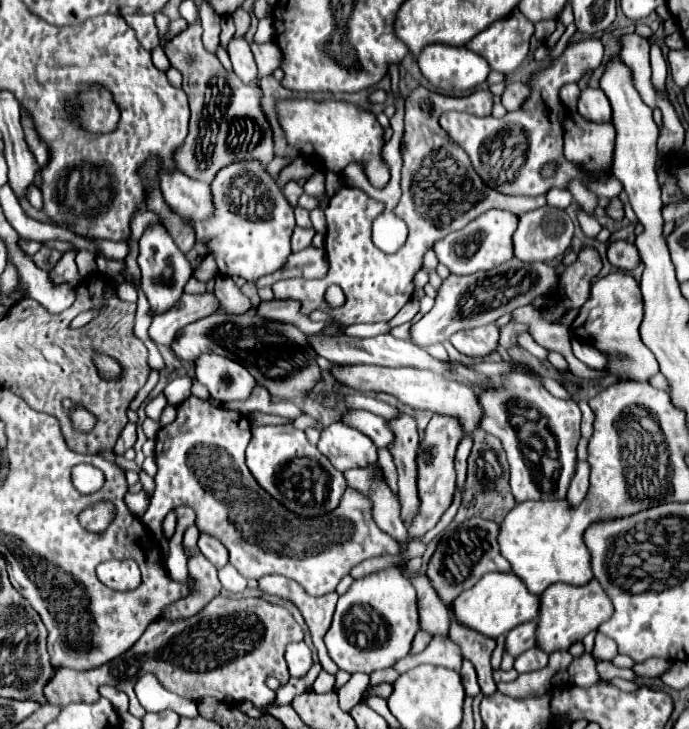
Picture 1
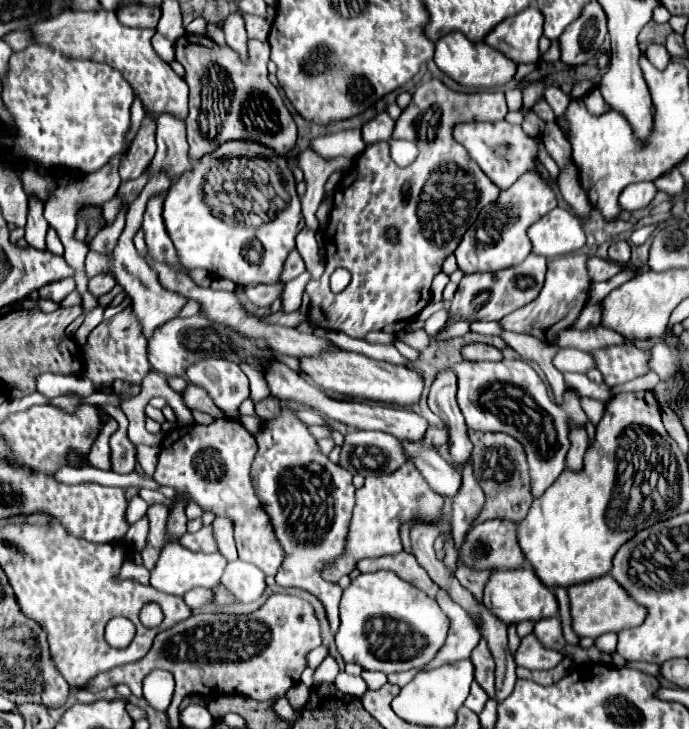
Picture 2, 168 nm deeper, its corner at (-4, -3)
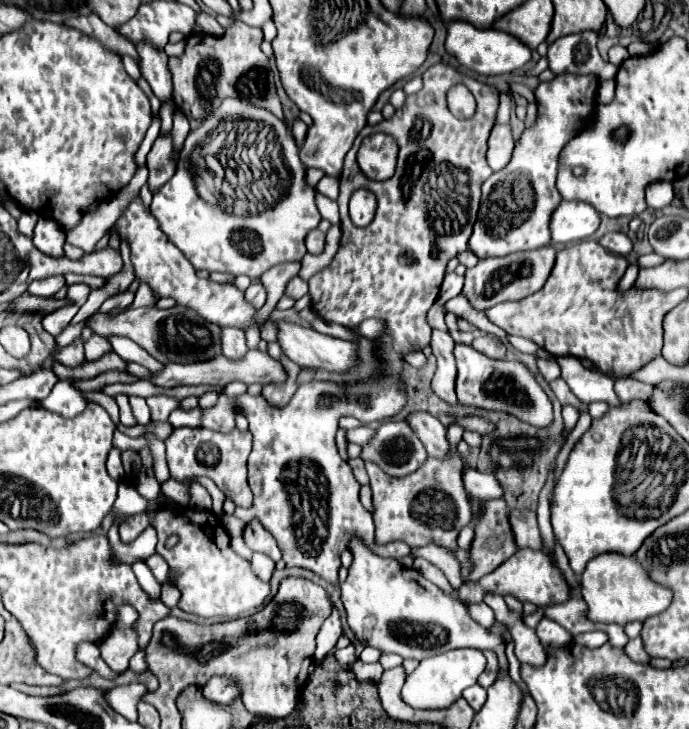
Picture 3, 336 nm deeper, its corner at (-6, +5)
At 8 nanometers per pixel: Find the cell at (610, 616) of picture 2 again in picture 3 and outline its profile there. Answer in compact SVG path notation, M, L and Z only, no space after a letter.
M616 552L600 554L586 564L580 578L580 594L588 604L588 620L604 624L628 624L632 620L646 620L664 612L672 602L672 592L652 582L634 556L622 556Z

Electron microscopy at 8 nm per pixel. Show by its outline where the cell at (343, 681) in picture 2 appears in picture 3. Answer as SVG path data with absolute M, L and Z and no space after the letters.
M356 660L350 668L356 676L358 682L372 682L372 684L378 684L380 676L382 676L382 666L380 664L364 664L360 660Z

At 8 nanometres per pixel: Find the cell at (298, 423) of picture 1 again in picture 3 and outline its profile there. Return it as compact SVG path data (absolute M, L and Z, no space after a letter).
M351 458L349 465L352 468L353 474L361 485L369 483L369 477L365 469L365 462L361 458Z

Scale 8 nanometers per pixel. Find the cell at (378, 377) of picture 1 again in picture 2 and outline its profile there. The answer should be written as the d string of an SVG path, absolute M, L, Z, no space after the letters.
M330 346L326 352L320 352L316 356L302 356L300 360L300 372L310 376L322 390L340 392L344 396L364 398L372 402L386 402L386 404L416 404L422 394L422 376L408 370L406 366L382 362L368 358L364 354L346 352L336 346Z

